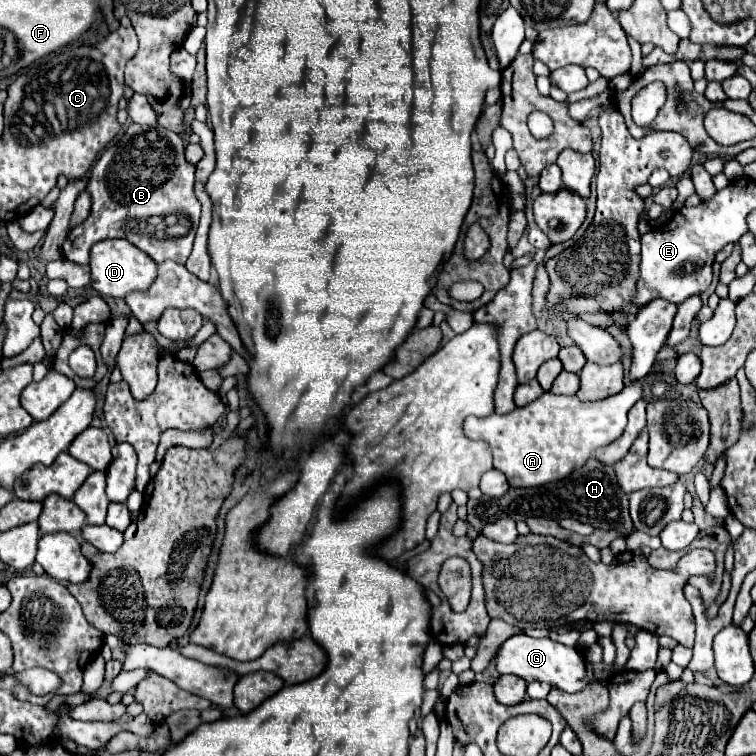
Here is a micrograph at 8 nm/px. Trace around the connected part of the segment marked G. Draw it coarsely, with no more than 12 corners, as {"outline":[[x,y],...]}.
{"outline":[[516,634],[500,674],[580,692],[600,682],[576,648]]}

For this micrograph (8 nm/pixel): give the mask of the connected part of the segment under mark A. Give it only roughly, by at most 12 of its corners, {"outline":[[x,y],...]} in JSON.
{"outline":[[542,394],[466,418],[514,488],[580,470],[618,440],[642,398]]}

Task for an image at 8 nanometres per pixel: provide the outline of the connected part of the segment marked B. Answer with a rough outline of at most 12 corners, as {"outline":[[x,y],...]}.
{"outline":[[130,124],[98,158],[64,258],[126,238],[184,264],[200,218],[180,134]]}

